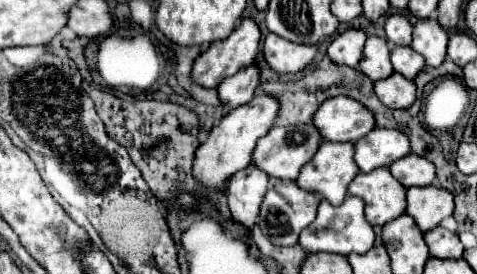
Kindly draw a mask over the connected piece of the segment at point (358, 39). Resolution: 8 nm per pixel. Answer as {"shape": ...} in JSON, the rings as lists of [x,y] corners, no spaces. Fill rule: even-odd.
{"shape":[[[350,29],[342,33],[336,41],[332,41],[332,45],[328,47],[328,57],[338,65],[348,65],[356,69],[362,59],[364,41],[366,41],[366,35],[362,31]]]}

